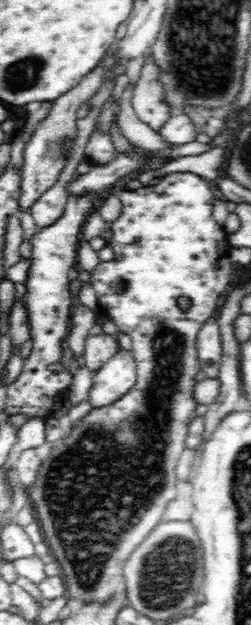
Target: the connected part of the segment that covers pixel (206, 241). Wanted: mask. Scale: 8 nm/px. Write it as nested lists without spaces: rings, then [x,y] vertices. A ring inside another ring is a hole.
[[[172,172],[164,175],[156,185],[146,185],[136,190],[120,191],[118,193],[122,201],[122,214],[120,218],[109,224],[112,230],[112,238],[109,240],[107,249],[114,253],[114,258],[108,261],[101,261],[96,269],[91,273],[92,289],[96,292],[97,305],[102,314],[112,320],[120,331],[127,333],[132,339],[131,353],[137,361],[137,382],[127,395],[116,400],[111,407],[102,409],[92,409],[80,422],[72,427],[70,434],[58,446],[53,446],[49,455],[42,460],[38,478],[34,482],[34,488],[30,486],[26,491],[31,500],[34,500],[42,526],[44,526],[44,536],[50,552],[56,556],[56,560],[62,565],[62,572],[66,577],[66,595],[73,600],[86,601],[105,601],[111,597],[111,594],[118,592],[124,587],[124,566],[127,559],[135,552],[136,548],[148,535],[153,528],[162,520],[167,505],[170,500],[176,498],[176,476],[175,468],[182,452],[185,449],[185,438],[189,431],[189,426],[198,416],[196,409],[198,404],[193,397],[193,390],[197,381],[194,376],[198,374],[199,362],[196,350],[196,340],[203,324],[211,318],[218,316],[218,300],[228,283],[231,282],[232,262],[230,260],[230,243],[228,242],[229,233],[224,226],[213,219],[212,211],[214,204],[214,194],[207,178],[194,172]],[[180,298],[192,300],[190,306],[184,310],[180,306]]]

